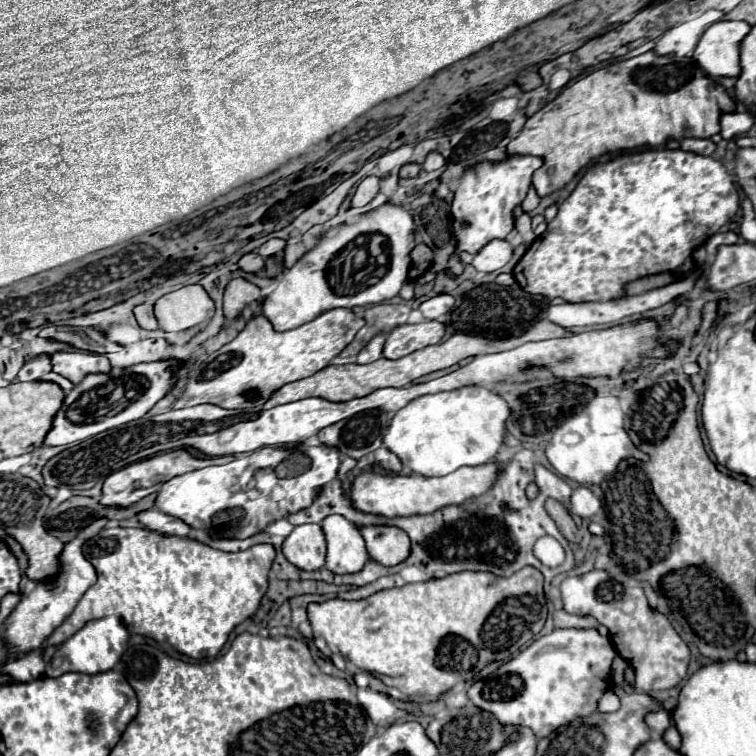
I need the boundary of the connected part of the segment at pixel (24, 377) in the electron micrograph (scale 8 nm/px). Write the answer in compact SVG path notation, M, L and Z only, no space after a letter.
M39 355L35 359L31 359L29 363L25 363L21 367L21 371L17 373L17 379L19 381L35 381L39 379L43 373L49 373L51 371L51 363L49 363L49 357L47 355Z

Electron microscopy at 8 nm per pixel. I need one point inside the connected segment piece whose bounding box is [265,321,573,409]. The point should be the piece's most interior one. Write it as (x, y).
(337, 383)

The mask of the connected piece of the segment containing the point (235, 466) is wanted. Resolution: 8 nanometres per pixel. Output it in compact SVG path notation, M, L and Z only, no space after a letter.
M317 445L317 447L263 447L249 455L235 457L231 463L221 467L205 467L197 469L179 477L173 477L167 481L155 501L155 507L167 515L173 515L193 529L205 529L211 535L217 537L237 537L245 539L255 533L261 533L269 523L283 519L291 513L297 513L299 509L305 509L313 503L313 499L319 495L319 489L327 483L331 483L337 477L341 465L341 453L335 447L329 445Z

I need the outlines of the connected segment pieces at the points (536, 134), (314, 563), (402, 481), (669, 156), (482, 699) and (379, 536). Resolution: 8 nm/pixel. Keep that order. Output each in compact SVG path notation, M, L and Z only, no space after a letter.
M647 51L639 57L611 63L567 85L551 103L547 103L541 111L527 119L519 137L507 145L507 151L509 155L541 155L545 159L545 165L533 177L533 187L537 189L537 195L545 197L565 187L575 177L575 173L589 165L591 159L597 159L605 153L627 151L647 145L659 147L671 137L711 139L711 135L719 133L721 113L735 113L735 101L729 97L725 87L703 75L703 69L693 59L677 61L673 55L663 57L655 51Z
M299 525L283 543L283 555L289 563L303 571L319 571L325 567L327 541L321 525Z
M485 463L479 467L461 467L455 473L445 477L425 477L425 475L395 475L395 473L377 473L375 469L361 471L351 485L349 499L351 507L361 513L397 517L397 515L423 515L439 511L447 505L461 505L471 497L483 495L499 473L497 463Z
M681 149L627 153L587 169L575 191L559 205L547 231L531 243L527 253L515 265L513 277L523 291L547 297L549 301L555 297L561 297L567 303L617 301L627 297L627 283L647 275L673 271L683 265L697 247L701 247L713 233L719 233L737 209L739 197L733 177L721 161Z
M555 629L553 633L535 639L515 659L503 663L487 679L475 681L469 689L469 699L479 709L491 713L501 725L529 727L537 739L547 737L561 725L571 723L575 717L591 715L597 709L601 695L611 687L611 661L615 649L609 637L599 635L597 629Z
M375 525L361 529L361 535L365 539L371 559L375 559L381 565L393 567L403 563L411 555L411 539L399 527Z

